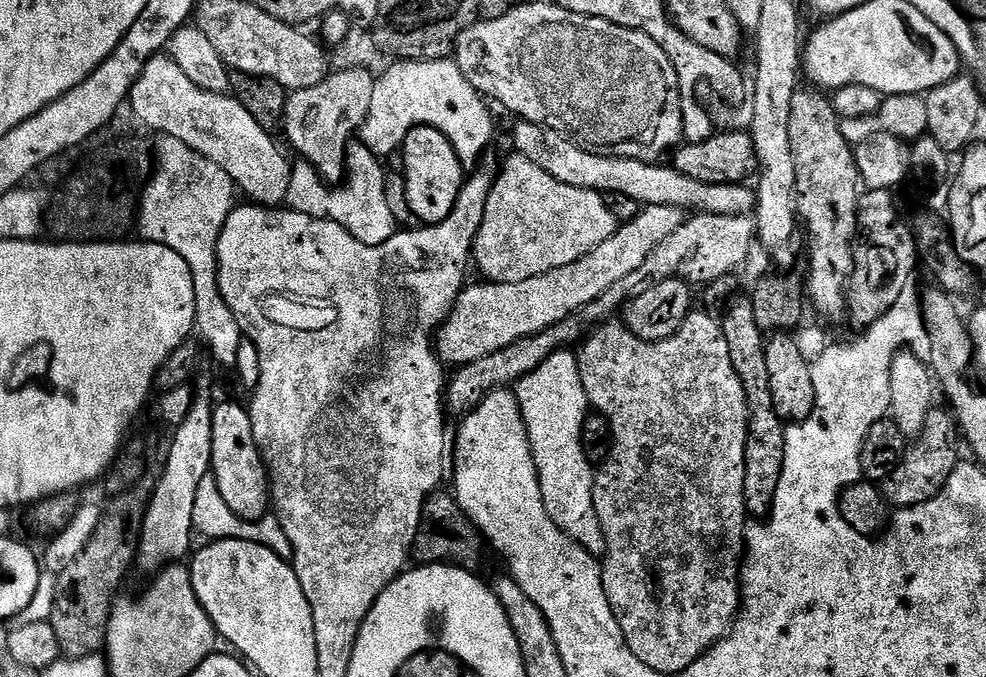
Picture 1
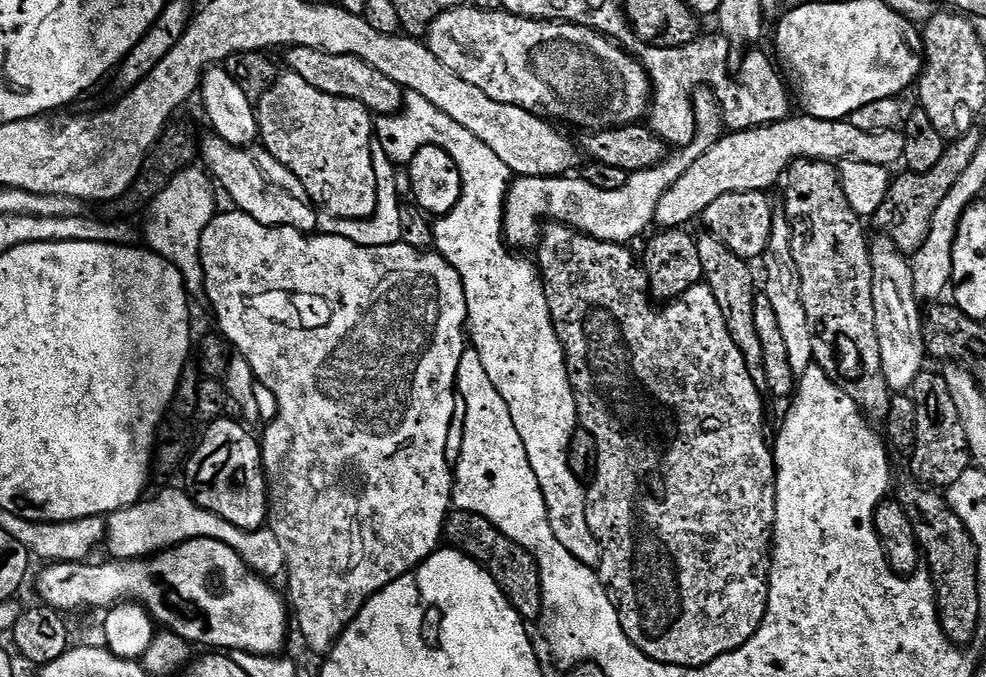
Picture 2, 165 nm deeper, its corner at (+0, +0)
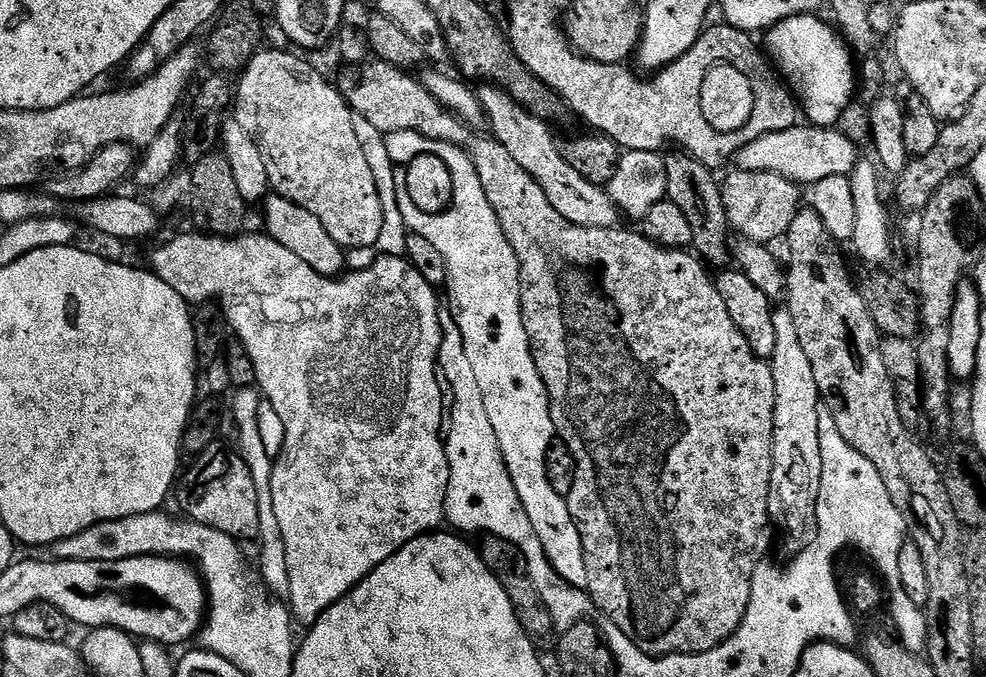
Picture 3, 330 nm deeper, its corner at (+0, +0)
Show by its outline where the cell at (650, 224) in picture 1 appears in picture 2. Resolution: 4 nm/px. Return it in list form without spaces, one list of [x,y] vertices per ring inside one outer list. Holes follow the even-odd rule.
[[[807,114],[793,115],[774,124],[748,131],[727,133],[713,146],[658,202],[655,223],[661,229],[684,228],[692,219],[703,217],[706,206],[722,194],[768,192],[781,183],[793,160],[826,160],[839,162],[856,159],[884,167],[901,163],[904,154],[904,133],[863,132],[848,120],[819,120]]]

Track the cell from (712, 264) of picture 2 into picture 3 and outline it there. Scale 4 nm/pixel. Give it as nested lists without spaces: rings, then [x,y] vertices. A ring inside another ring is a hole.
[[[676,150],[673,153],[673,156],[670,154],[664,156],[667,199],[672,200],[674,206],[678,206],[678,210],[682,210],[682,214],[686,214],[687,220],[690,221],[691,247],[699,253],[705,265],[724,264],[727,260],[729,263],[730,248],[724,245],[724,239],[730,236],[730,229],[726,218],[726,206],[720,193],[721,181],[712,177],[715,176],[713,169],[698,162],[687,152]]]

